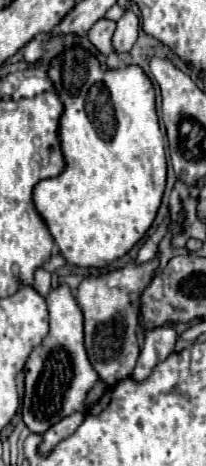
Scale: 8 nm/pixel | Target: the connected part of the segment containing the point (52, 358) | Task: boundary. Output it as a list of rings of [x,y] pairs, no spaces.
[[[61,285],[47,295],[47,309],[51,329],[43,343],[33,349],[25,365],[25,397],[21,407],[23,423],[31,433],[41,435],[73,411],[85,411],[87,395],[99,379],[83,347],[83,313],[67,285]]]

